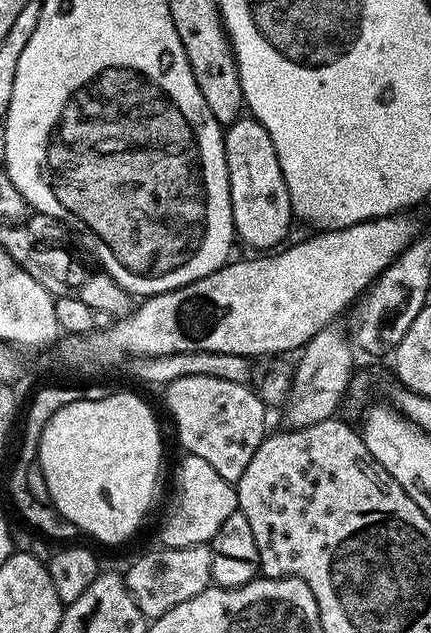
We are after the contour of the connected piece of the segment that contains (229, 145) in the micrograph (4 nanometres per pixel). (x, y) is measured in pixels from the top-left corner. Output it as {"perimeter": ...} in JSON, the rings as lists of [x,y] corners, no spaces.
{"perimeter":[[[243,115],[235,124],[224,130],[225,162],[229,168],[229,198],[233,212],[233,232],[236,240],[250,245],[253,251],[273,251],[286,240],[289,233],[289,224],[295,221],[289,188],[283,179],[283,171],[279,167],[279,159],[275,155],[275,147],[271,143],[271,135],[261,122],[251,115]]]}

